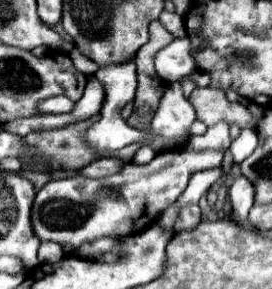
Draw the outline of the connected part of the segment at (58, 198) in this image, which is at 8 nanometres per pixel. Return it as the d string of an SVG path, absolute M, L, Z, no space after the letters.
M166 151L158 153L146 165L126 163L120 173L102 179L74 175L48 181L36 193L32 205L32 229L42 243L54 241L58 245L70 245L74 255L78 255L78 249L84 243L90 243L98 237L140 233L154 225L156 217L178 199L192 173L220 167L222 153L224 151L178 151L176 155L174 151Z

